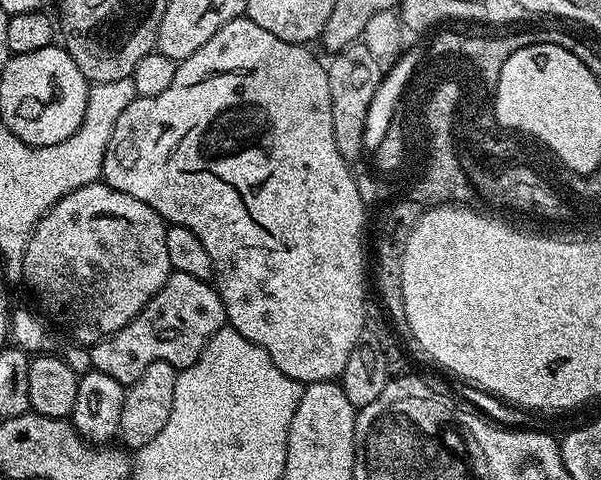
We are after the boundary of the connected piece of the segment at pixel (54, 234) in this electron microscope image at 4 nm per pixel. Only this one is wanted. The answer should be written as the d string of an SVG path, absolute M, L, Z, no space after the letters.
M101 181L89 183L80 189L76 189L72 193L68 193L60 201L56 201L56 205L52 205L52 209L46 213L41 221L34 226L34 232L30 235L28 245L24 249L24 261L22 262L22 279L27 283L36 294L42 298L42 303L46 306L46 311L63 327L64 330L70 331L70 335L75 344L93 345L105 339L108 335L114 335L120 329L124 329L124 325L128 325L128 321L132 321L132 317L136 317L136 313L140 313L140 309L144 309L144 305L148 305L151 297L157 293L164 285L164 281L170 276L171 266L168 261L168 241L166 240L167 224L164 220L154 212L148 205L144 205L144 201L136 201L136 197L128 197L128 193L120 193L116 189L112 189L108 184Z

